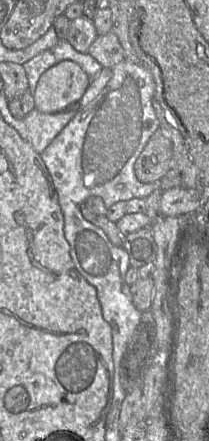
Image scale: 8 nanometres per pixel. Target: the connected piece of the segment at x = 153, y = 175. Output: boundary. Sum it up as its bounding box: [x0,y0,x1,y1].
[134,128,172,183]

